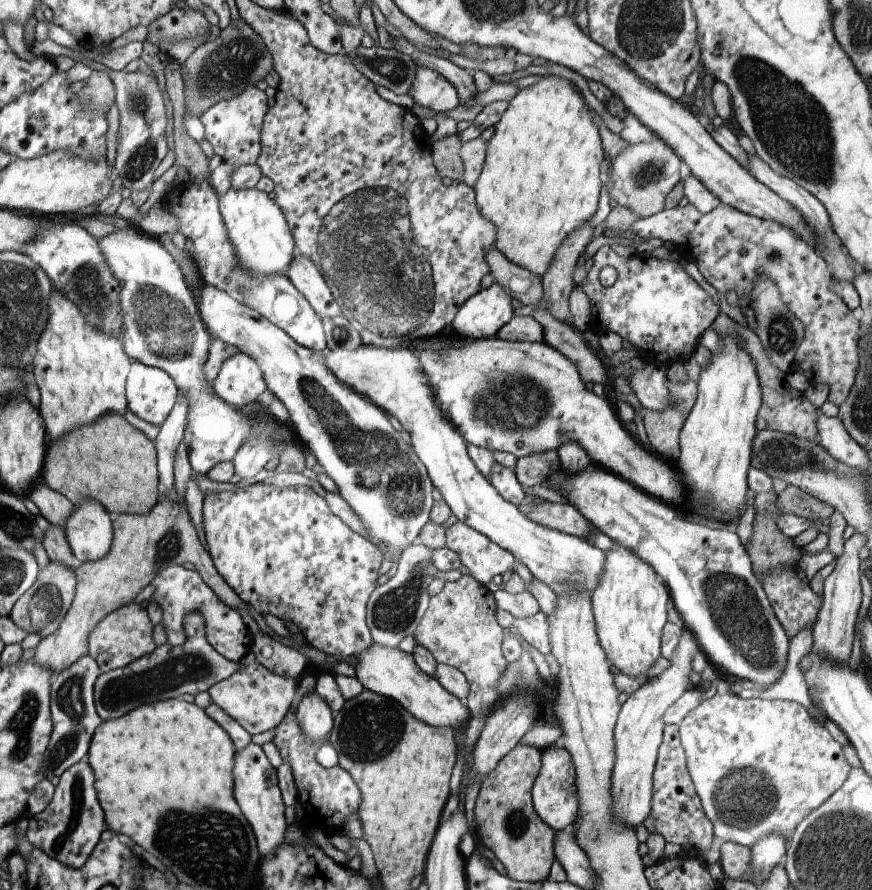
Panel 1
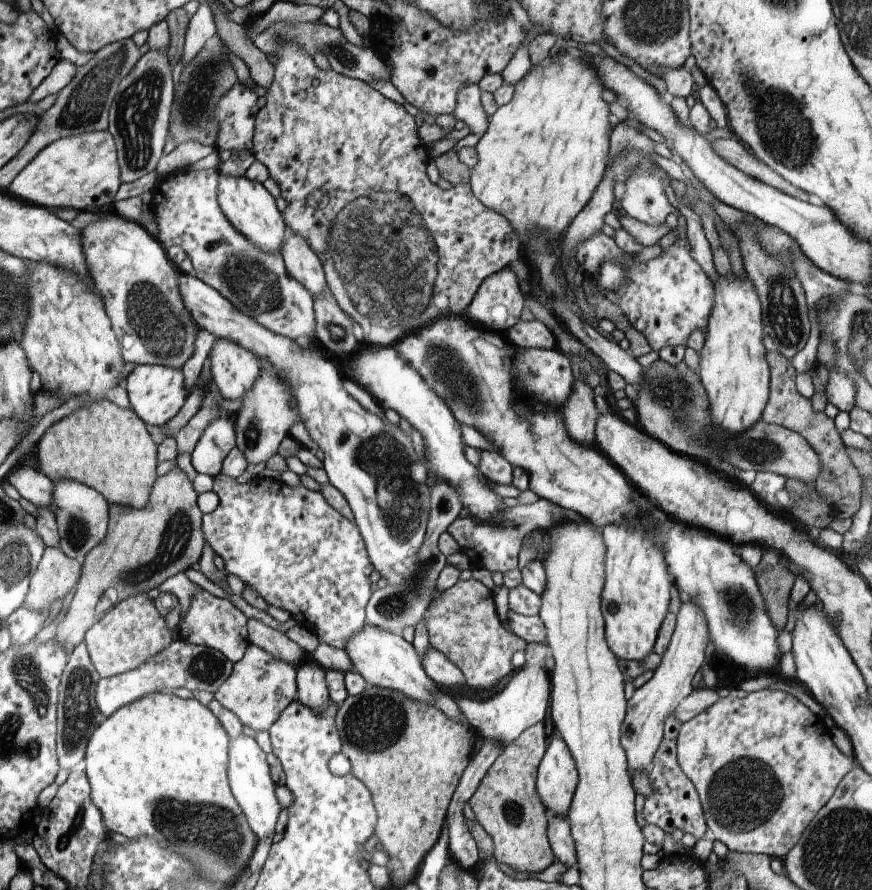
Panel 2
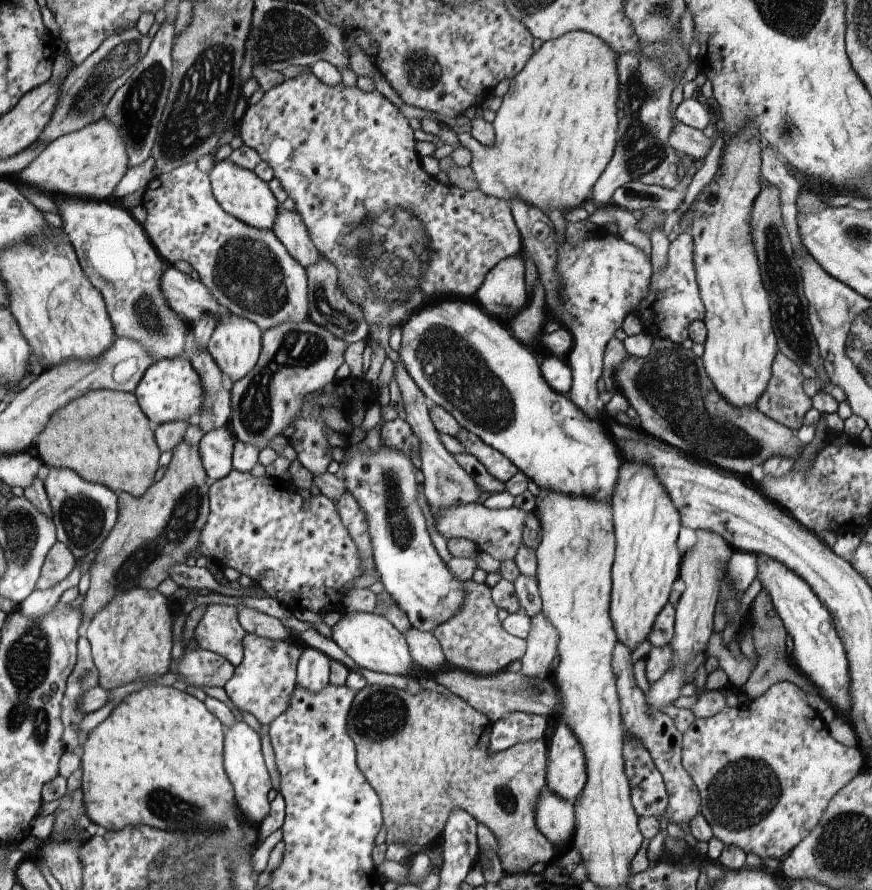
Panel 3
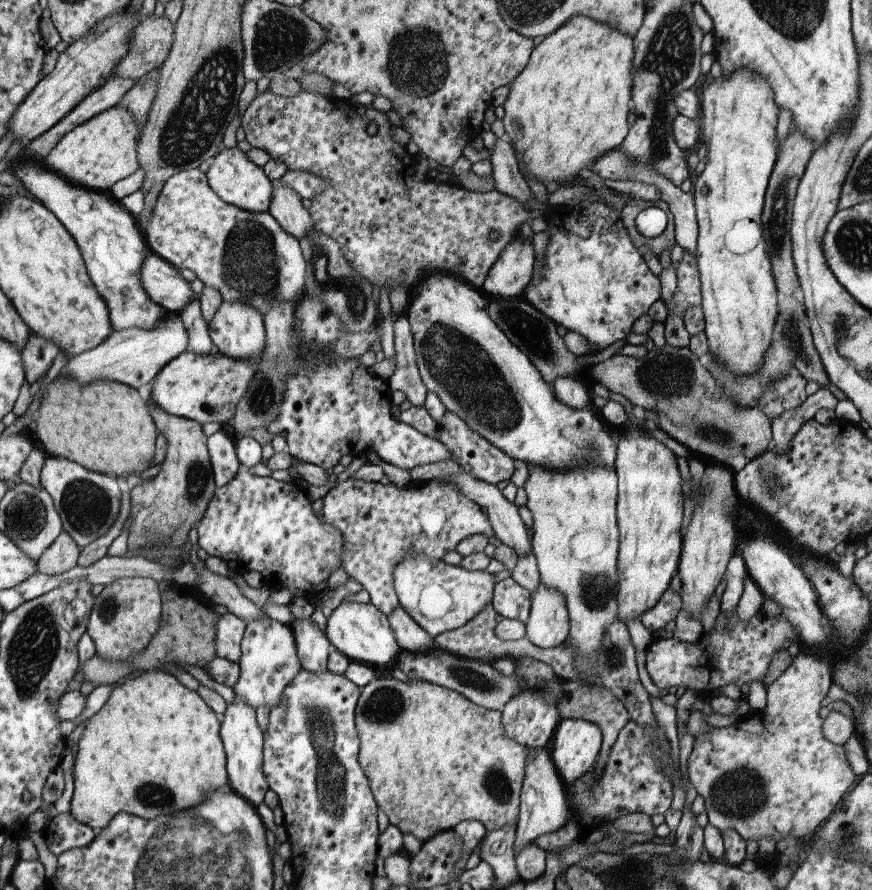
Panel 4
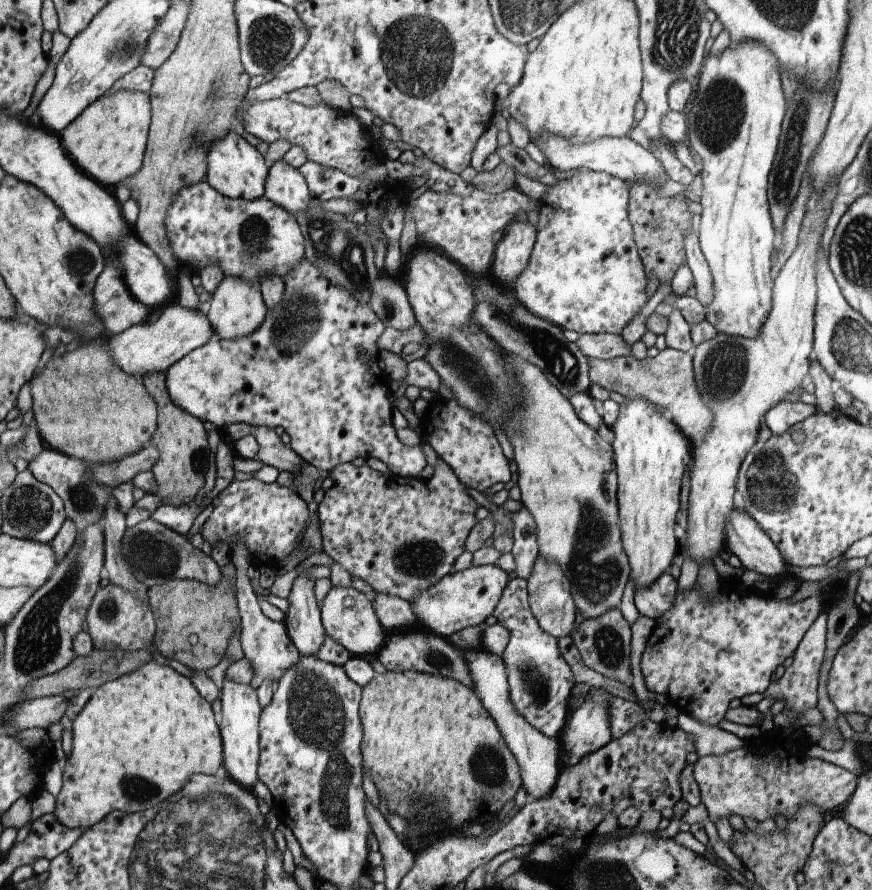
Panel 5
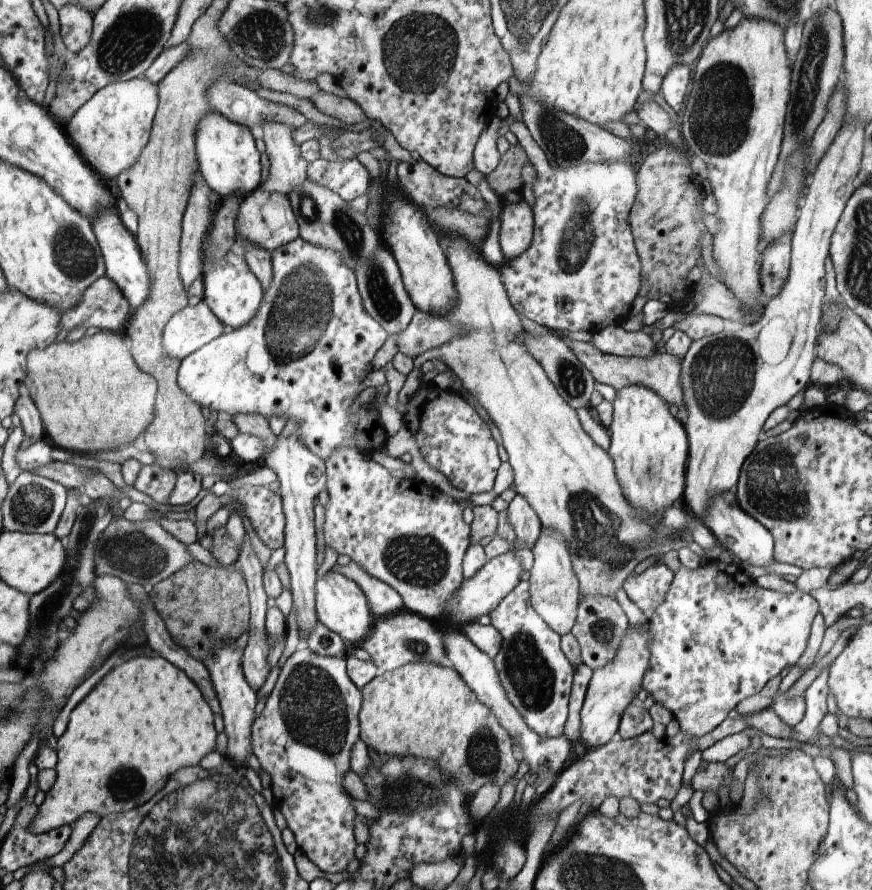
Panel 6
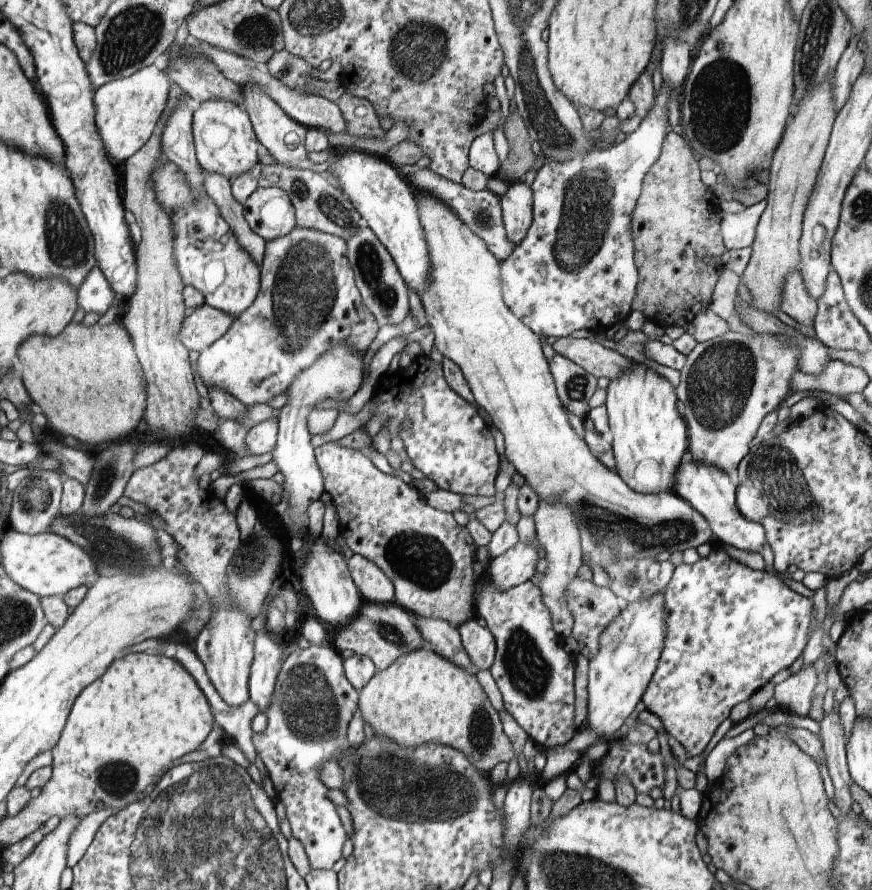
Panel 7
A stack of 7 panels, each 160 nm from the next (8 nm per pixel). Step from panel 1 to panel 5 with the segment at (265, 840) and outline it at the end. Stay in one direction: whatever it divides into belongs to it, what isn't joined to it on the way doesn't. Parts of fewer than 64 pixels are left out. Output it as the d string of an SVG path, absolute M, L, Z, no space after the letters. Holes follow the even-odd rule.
M224 679L221 689L222 695L222 740L225 744L225 770L228 776L238 781L241 785L253 788L253 784L258 782L260 776L260 704L256 698L256 690L249 684L235 683L233 680Z

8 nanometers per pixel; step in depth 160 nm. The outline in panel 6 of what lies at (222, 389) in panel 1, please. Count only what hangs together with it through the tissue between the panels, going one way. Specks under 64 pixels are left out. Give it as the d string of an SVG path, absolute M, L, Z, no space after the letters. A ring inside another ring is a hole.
M230 250L229 253L215 265L205 269L202 273L204 281L204 302L209 305L226 328L237 329L252 322L261 308L262 294L260 281L254 276L249 261L243 251Z

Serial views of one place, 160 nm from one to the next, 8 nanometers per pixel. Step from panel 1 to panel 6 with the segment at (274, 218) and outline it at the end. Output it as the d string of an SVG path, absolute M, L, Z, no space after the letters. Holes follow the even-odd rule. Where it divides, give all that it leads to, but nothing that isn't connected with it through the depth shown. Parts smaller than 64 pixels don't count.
M210 111L200 120L196 130L196 160L205 183L220 198L246 196L260 186L260 152L254 139L246 125L230 120L222 113Z

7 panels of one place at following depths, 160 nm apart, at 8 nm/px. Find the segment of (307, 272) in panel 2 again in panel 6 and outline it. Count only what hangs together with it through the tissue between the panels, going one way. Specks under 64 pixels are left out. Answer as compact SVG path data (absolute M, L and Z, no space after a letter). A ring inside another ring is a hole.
M270 121L262 123L258 130L260 131L259 136L265 142L265 153L270 161L270 176L268 176L266 183L262 185L262 189L288 195L290 191L300 187L308 178L309 163L301 155L301 145L293 137L296 129L287 124Z

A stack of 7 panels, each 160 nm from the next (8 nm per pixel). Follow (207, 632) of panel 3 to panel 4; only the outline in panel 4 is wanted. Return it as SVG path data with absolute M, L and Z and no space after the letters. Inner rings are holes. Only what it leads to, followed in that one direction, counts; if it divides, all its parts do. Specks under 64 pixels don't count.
M230 612L217 622L217 656L224 660L241 662L241 643L244 639L244 621Z

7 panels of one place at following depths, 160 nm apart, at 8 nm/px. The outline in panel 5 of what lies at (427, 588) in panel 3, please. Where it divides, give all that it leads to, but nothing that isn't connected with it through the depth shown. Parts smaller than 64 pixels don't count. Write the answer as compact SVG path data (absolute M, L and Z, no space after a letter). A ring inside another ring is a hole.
M495 563L452 571L433 587L415 596L413 611L420 627L447 638L465 628L484 624L496 610L508 584L508 573Z

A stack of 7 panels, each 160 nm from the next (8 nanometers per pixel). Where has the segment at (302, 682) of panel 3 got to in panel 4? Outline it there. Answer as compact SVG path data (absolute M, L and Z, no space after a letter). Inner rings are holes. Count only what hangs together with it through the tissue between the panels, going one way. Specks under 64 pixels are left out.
M310 617L295 619L290 624L297 655L304 669L321 673L328 667L330 642L326 633Z

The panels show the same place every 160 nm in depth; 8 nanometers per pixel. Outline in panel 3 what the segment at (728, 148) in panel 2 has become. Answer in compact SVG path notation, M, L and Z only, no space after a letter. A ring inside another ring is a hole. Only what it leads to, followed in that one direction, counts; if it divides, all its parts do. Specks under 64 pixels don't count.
M680 121L670 136L670 147L682 156L687 156L690 161L704 158L709 153L708 148L712 147L711 143L711 139L706 138L700 129Z

